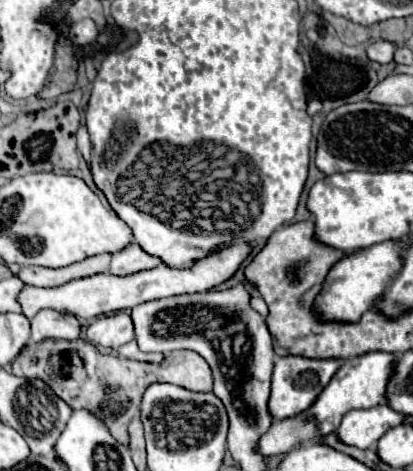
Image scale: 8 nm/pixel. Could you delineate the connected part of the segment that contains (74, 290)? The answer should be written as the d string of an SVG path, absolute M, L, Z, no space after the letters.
M230 244L224 246L210 256L196 260L194 266L190 268L172 268L168 264L160 264L152 270L136 272L130 276L114 276L114 274L96 274L80 280L72 280L68 284L56 286L56 288L36 288L36 286L24 286L20 292L20 304L22 312L26 318L32 318L36 312L44 308L52 308L58 312L72 314L76 318L94 318L106 312L116 312L116 310L126 310L134 308L136 304L148 302L148 300L160 300L176 294L190 294L190 292L208 292L214 286L230 280L236 270L242 266L242 262L250 256L252 244Z

